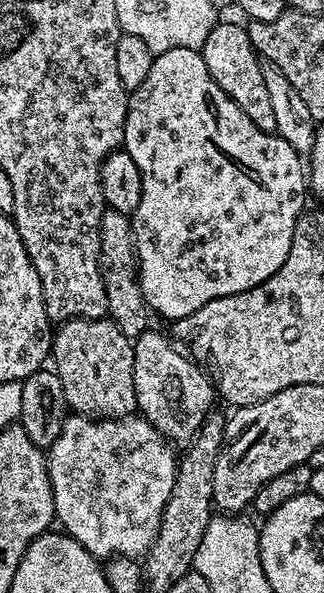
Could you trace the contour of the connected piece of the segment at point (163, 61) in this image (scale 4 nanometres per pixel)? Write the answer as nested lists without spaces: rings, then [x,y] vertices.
[[[177,48],[157,53],[152,62],[152,70],[148,70],[148,78],[140,82],[140,86],[129,93],[126,106],[126,129],[124,130],[124,151],[136,162],[142,179],[140,206],[136,206],[132,217],[134,230],[134,248],[138,252],[138,281],[146,299],[147,309],[151,313],[159,312],[167,322],[183,320],[188,314],[200,310],[208,302],[216,298],[224,298],[232,294],[240,294],[252,286],[260,286],[280,266],[284,266],[284,258],[288,258],[288,250],[292,250],[292,238],[296,230],[296,222],[302,217],[307,207],[308,172],[304,167],[303,157],[284,138],[272,132],[265,132],[216,86],[212,74],[208,74],[208,66],[204,66],[204,58],[197,48]]]

